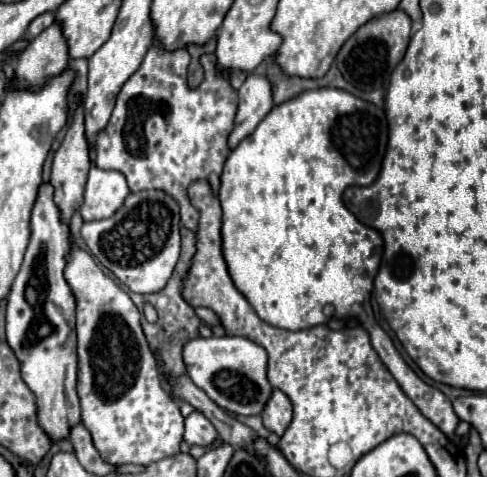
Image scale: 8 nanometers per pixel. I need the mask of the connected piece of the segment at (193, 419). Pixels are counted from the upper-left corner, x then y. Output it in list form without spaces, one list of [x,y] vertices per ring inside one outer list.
[[[192,411],[184,419],[184,441],[188,445],[208,447],[208,445],[212,445],[212,441],[216,441],[216,435],[218,433],[216,433],[214,425],[200,411]]]

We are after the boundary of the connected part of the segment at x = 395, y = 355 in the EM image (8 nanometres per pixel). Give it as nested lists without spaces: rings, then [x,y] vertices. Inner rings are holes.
[[[308,89],[284,103],[274,105],[272,111],[260,121],[256,131],[242,139],[224,161],[218,189],[218,199],[222,205],[222,255],[236,289],[256,309],[258,317],[274,327],[300,331],[322,325],[332,317],[360,319],[360,323],[370,333],[380,361],[394,375],[402,391],[448,439],[460,445],[462,439],[454,433],[460,419],[452,409],[452,401],[442,391],[426,385],[406,365],[386,331],[374,321],[370,291],[378,273],[384,241],[380,233],[360,225],[360,221],[356,221],[356,217],[352,217],[352,213],[342,203],[342,191],[348,185],[374,183],[386,153],[386,139],[388,127],[384,109],[342,89]]]

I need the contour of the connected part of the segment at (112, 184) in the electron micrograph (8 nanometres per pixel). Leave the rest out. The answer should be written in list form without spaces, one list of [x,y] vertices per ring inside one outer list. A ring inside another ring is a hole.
[[[90,167],[84,205],[80,209],[84,221],[112,217],[130,195],[126,177],[120,171]]]

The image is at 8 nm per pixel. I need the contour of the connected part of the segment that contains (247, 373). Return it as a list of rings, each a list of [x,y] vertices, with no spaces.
[[[196,337],[190,339],[182,349],[184,365],[188,377],[196,387],[206,391],[206,395],[226,411],[238,415],[260,415],[270,393],[272,385],[266,379],[268,355],[260,345],[248,341],[246,337]]]

